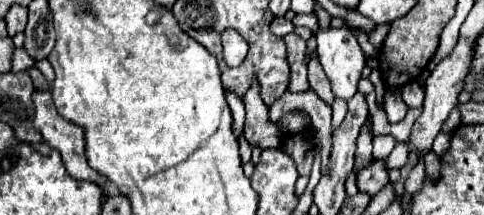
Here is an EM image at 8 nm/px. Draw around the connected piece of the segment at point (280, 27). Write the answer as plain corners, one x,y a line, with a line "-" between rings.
275,17
270,24
270,31
276,36
283,37
294,31
294,25
284,17

